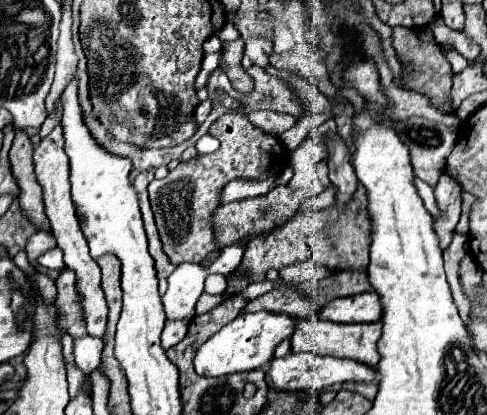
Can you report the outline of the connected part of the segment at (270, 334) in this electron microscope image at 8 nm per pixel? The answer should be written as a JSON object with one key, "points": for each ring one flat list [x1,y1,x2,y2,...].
{"points":[[259,311,259,313,243,313,237,319,233,319,231,323,227,323,221,331,217,331,213,337,209,337,195,355,195,373,201,377,221,377,221,375,229,375,229,373,241,373,241,371,251,371,251,369,259,369,263,365,267,365,273,359,275,347,283,341,289,339,295,331,295,319,291,315,285,313,267,313,267,311]]}

